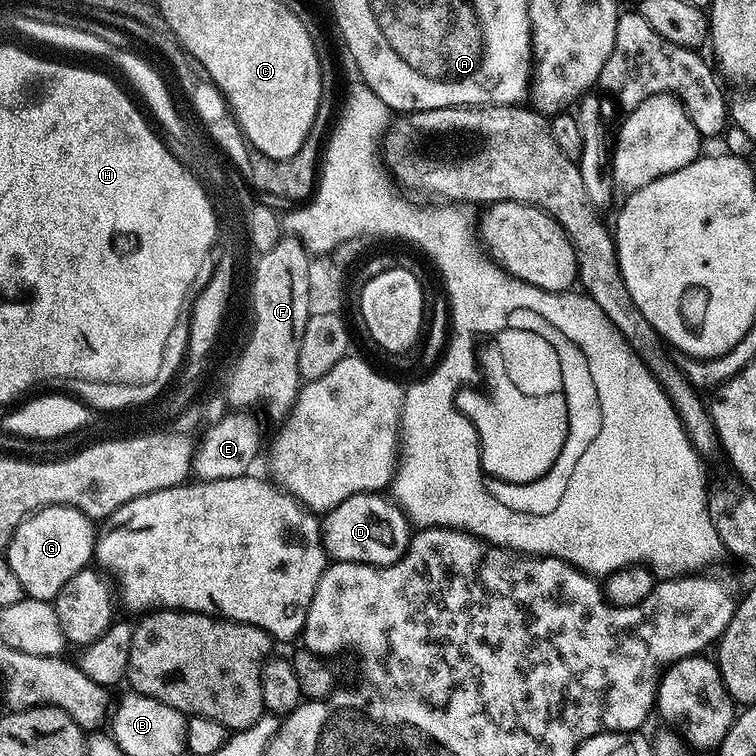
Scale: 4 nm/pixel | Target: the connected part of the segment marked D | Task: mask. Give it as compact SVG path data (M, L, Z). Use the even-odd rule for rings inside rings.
M359 492L323 513L324 551L333 561L373 564L376 568L384 568L404 556L410 539L410 521L403 510L385 496L375 492Z

